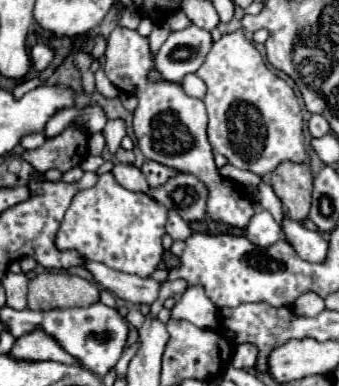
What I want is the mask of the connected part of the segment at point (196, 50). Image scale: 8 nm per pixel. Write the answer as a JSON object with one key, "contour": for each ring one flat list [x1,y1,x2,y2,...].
{"contour":[[188,26,186,30,172,32,156,56,156,66,164,80,180,82,186,74,196,72,212,48,208,30]]}

